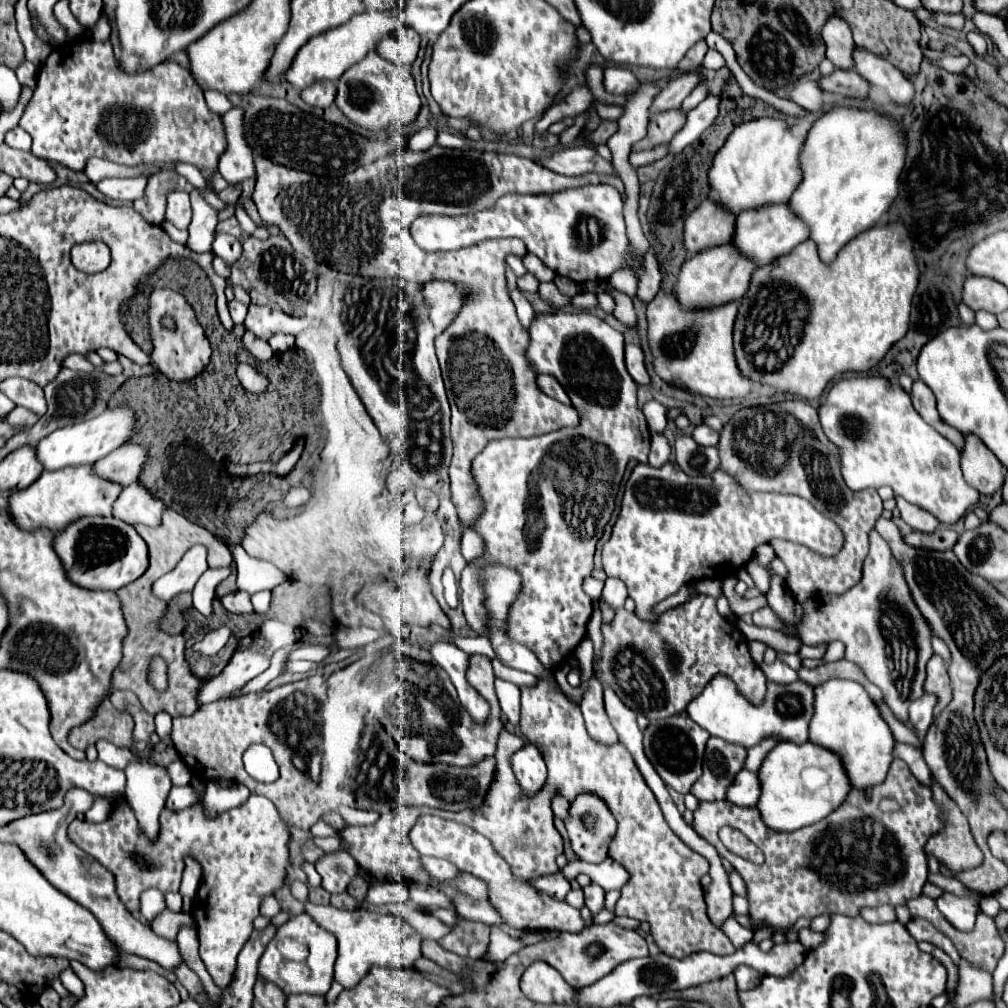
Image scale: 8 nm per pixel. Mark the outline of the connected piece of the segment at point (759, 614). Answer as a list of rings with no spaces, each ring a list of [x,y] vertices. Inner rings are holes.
[[[767,606],[755,610],[755,612],[753,612],[753,622],[755,622],[757,626],[769,626],[769,628],[777,630],[777,628],[779,628],[779,620],[777,620],[777,616],[773,616],[771,612],[773,612],[773,610],[767,608]]]

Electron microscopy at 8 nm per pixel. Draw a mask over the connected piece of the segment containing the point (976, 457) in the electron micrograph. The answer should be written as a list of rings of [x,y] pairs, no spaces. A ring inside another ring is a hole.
[[[977,436],[965,438],[961,468],[967,484],[977,488],[979,494],[993,496],[1003,486],[1003,466]]]

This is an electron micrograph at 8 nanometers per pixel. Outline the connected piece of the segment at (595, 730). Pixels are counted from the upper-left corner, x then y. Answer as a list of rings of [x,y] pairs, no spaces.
[[[591,676],[583,692],[580,709],[589,735],[597,742],[611,745],[618,742],[618,735],[607,716],[603,702],[603,686]]]

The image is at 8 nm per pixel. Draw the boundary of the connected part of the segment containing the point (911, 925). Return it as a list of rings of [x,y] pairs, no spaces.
[[[911,918],[905,926],[907,926],[909,934],[911,934],[915,940],[933,942],[935,946],[943,948],[943,950],[951,956],[951,960],[953,960],[955,964],[959,964],[959,960],[961,960],[959,952],[955,952],[955,946],[951,944],[951,940],[947,940],[947,936],[943,936],[939,930],[935,930],[931,922],[927,922],[927,920],[919,920],[919,918]]]

